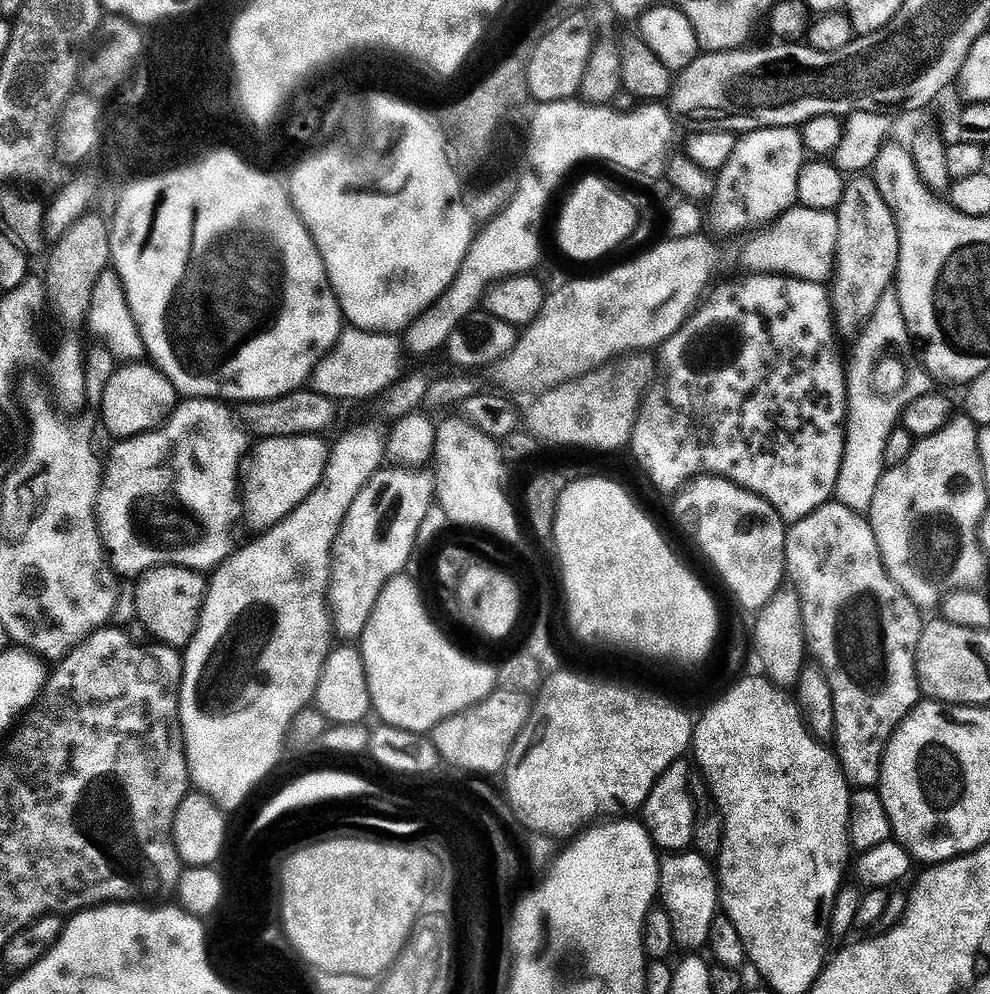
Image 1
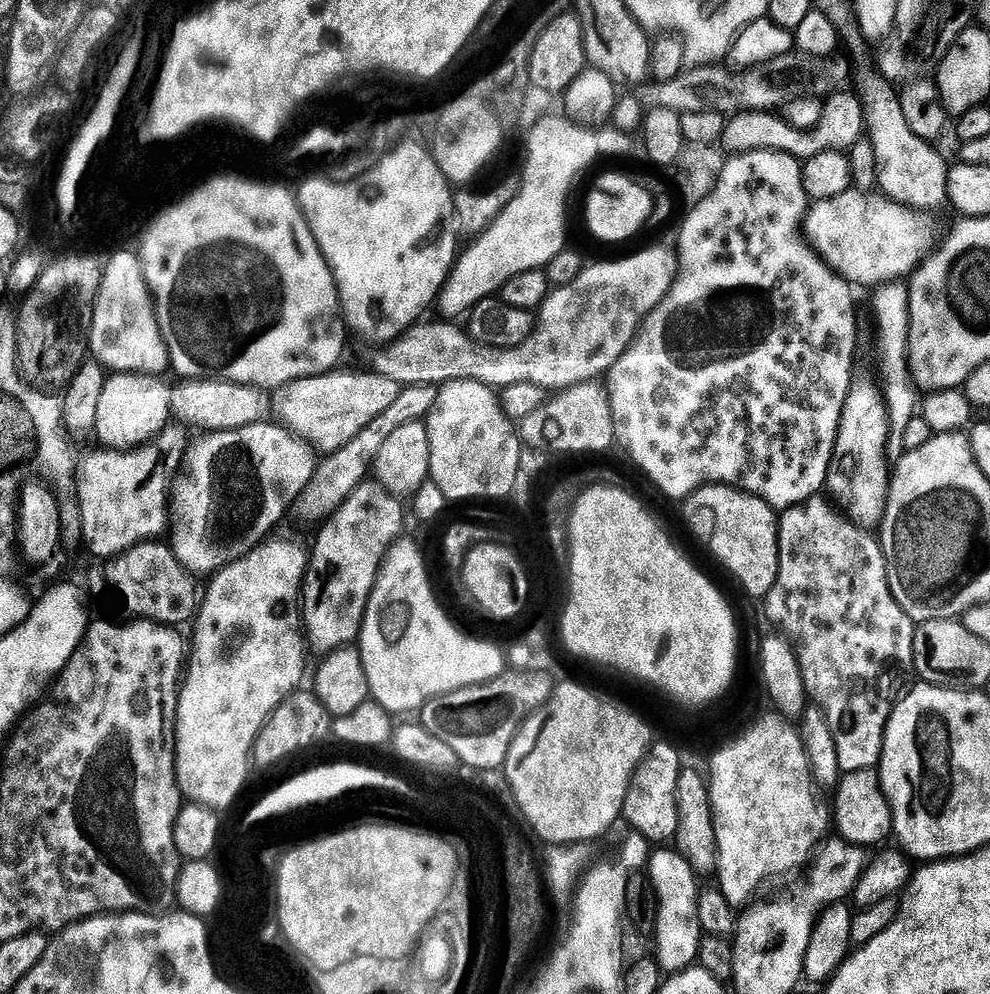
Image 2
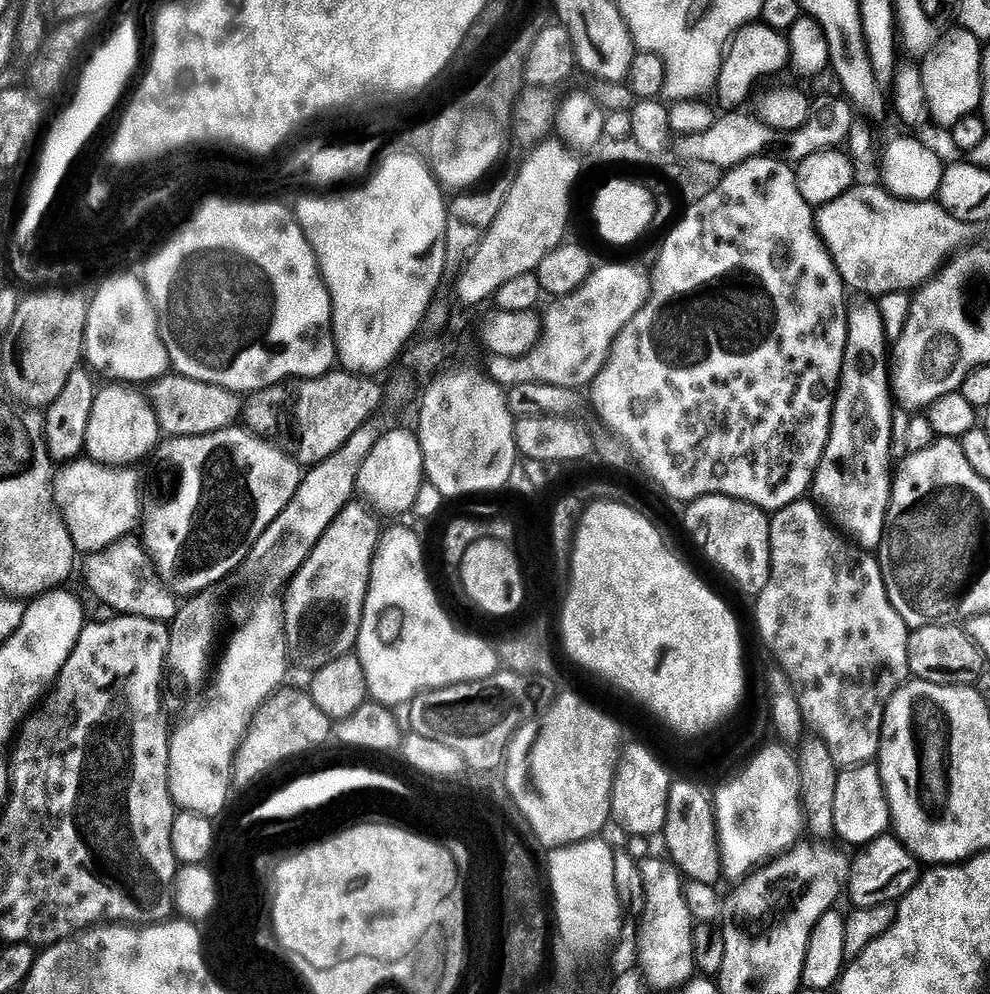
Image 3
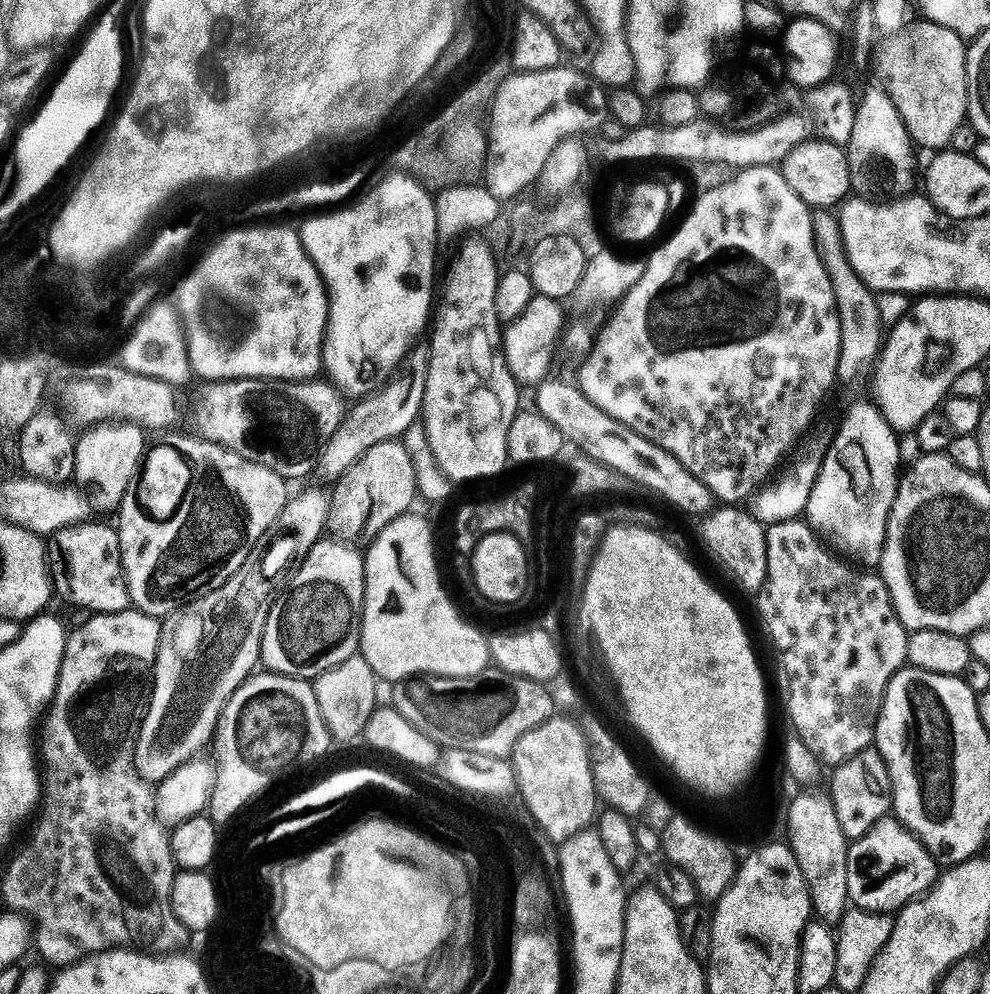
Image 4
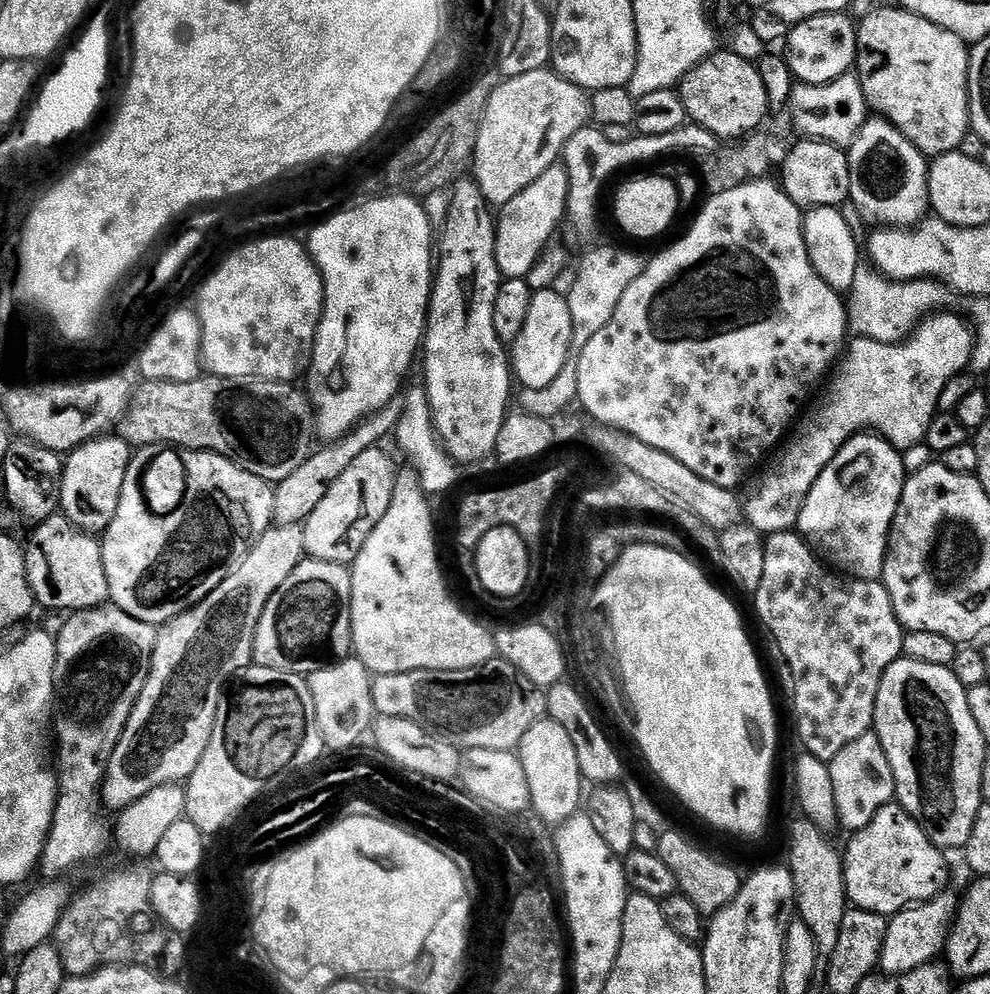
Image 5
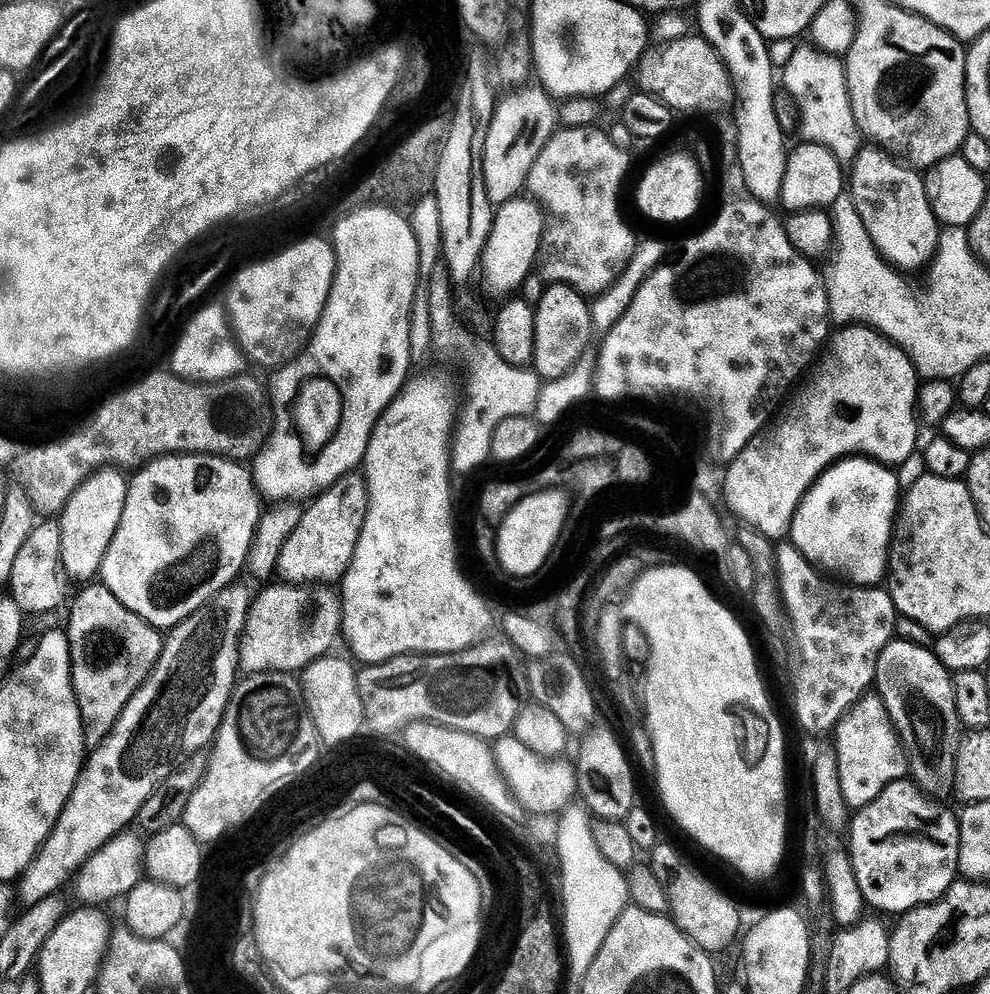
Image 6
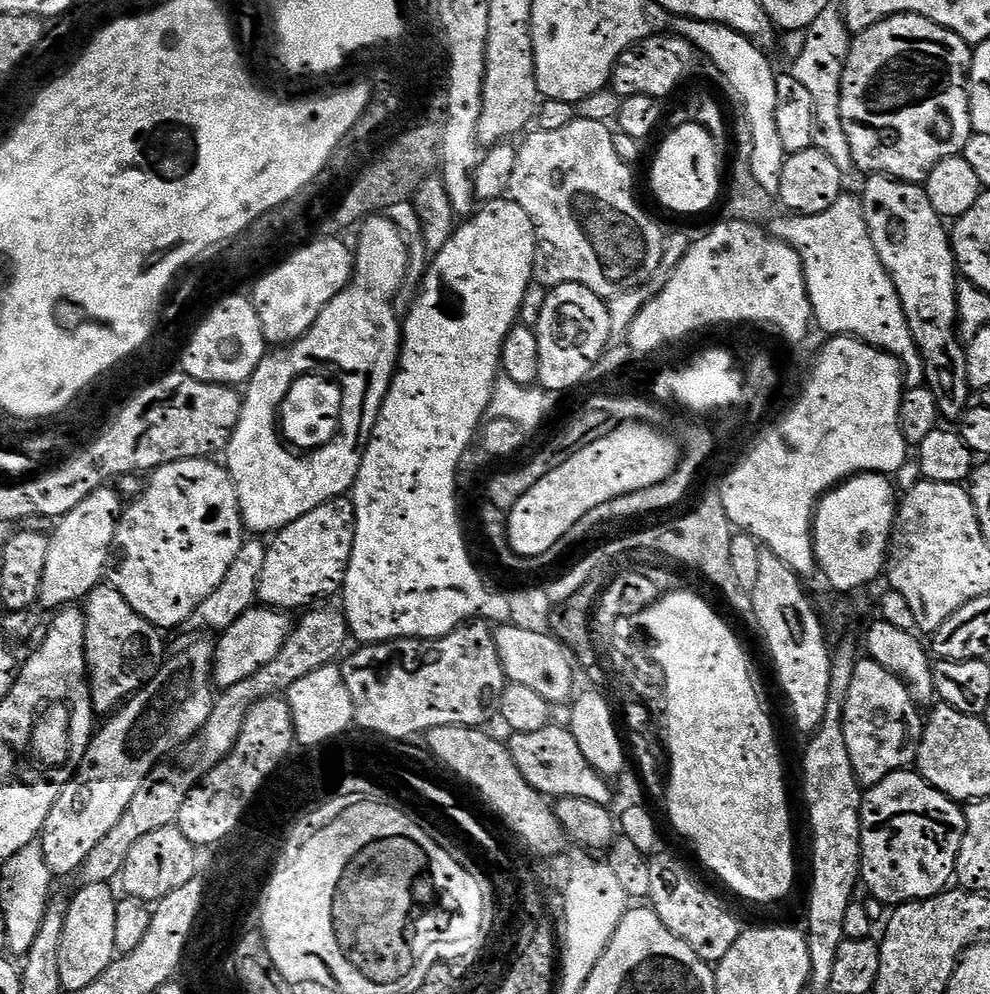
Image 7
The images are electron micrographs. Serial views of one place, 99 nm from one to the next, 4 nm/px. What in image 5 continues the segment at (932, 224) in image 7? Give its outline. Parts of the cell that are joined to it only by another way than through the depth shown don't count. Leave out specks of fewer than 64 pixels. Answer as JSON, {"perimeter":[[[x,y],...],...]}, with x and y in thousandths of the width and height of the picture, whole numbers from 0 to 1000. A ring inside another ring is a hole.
{"perimeter":[[[881,119],[871,127],[871,131],[863,139],[856,150],[859,163],[859,195],[860,208],[869,212],[874,222],[886,221],[889,227],[924,227],[938,216],[937,203],[937,171],[938,158],[921,146],[909,134],[909,130],[896,119]]]}

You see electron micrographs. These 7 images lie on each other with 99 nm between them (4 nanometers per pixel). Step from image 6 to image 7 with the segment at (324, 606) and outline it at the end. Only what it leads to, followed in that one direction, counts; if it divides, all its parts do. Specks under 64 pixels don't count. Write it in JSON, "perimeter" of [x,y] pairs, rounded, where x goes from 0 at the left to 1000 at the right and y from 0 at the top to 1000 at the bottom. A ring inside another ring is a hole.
{"perimeter":[[[256,610],[252,612],[248,618],[244,618],[244,622],[240,622],[240,626],[236,626],[236,630],[232,630],[227,636],[221,637],[216,648],[218,660],[214,663],[214,682],[217,691],[225,694],[236,690],[240,686],[253,682],[261,674],[265,674],[265,670],[277,666],[277,662],[281,662],[289,642],[295,637],[297,631],[296,625],[294,623],[291,625],[291,620],[292,617],[287,614],[270,610]]]}

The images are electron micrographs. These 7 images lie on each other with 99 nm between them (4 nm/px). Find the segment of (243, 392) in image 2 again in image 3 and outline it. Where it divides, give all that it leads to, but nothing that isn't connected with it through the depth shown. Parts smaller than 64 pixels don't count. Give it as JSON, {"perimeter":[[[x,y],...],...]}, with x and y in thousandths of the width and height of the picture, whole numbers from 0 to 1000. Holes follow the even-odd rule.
{"perimeter":[[[181,376],[162,379],[149,392],[148,401],[160,421],[162,434],[167,440],[211,439],[222,435],[225,431],[235,430],[234,421],[238,416],[239,395],[229,394],[226,390],[200,384],[192,381],[191,378]]]}

